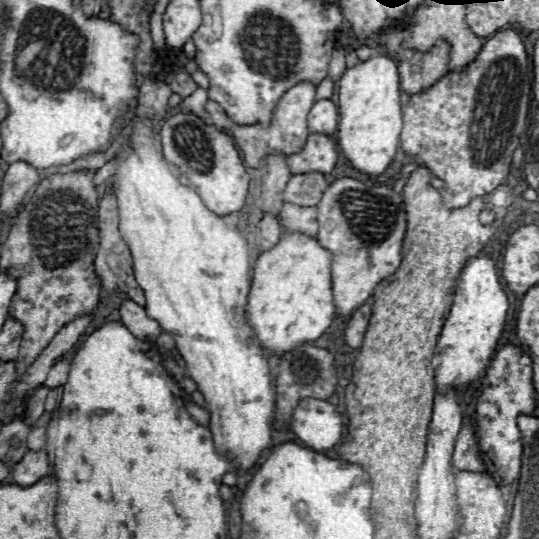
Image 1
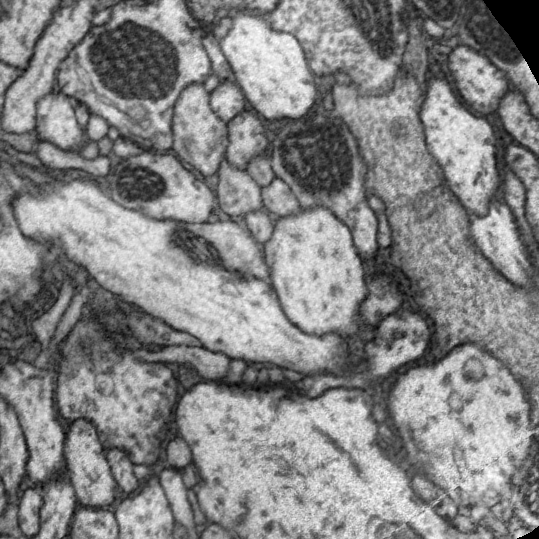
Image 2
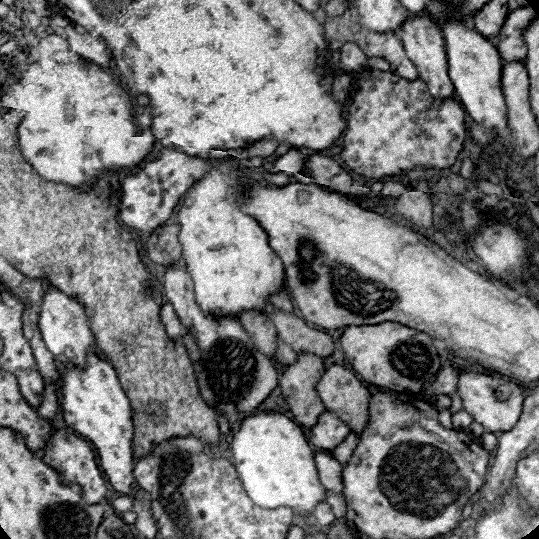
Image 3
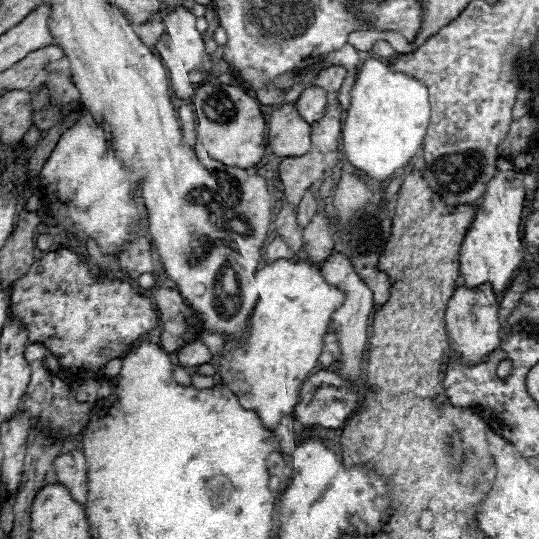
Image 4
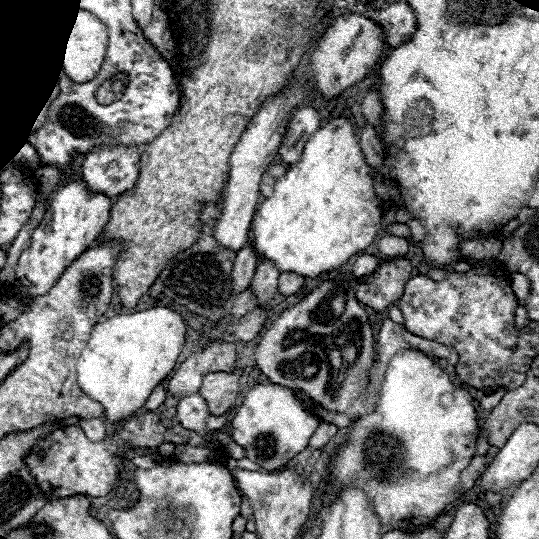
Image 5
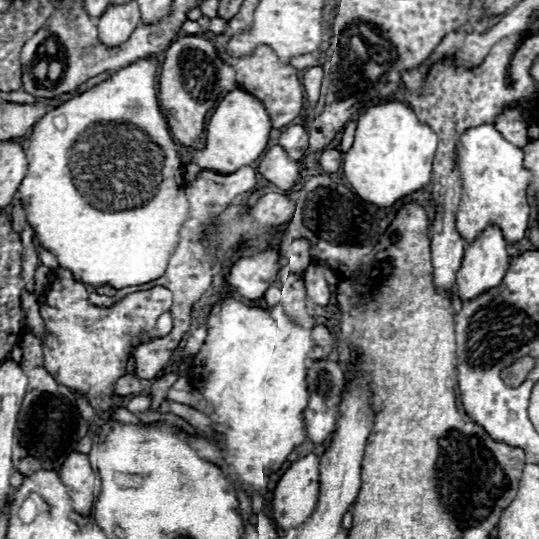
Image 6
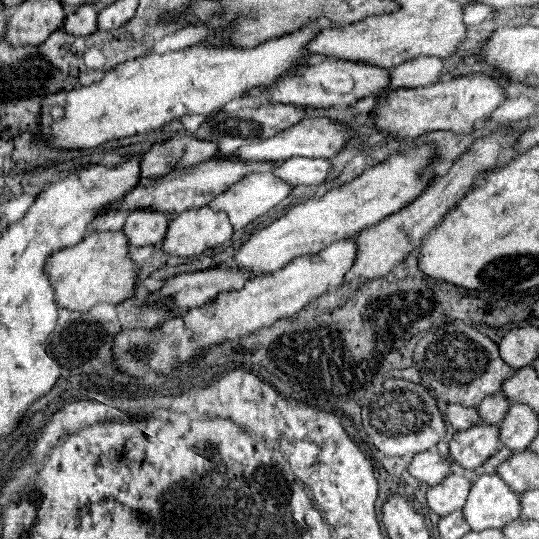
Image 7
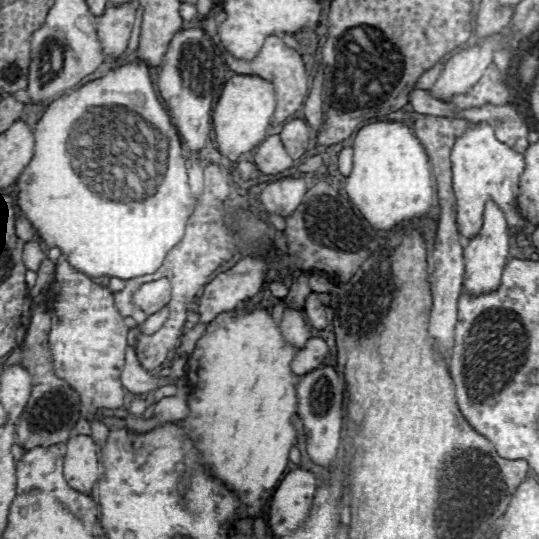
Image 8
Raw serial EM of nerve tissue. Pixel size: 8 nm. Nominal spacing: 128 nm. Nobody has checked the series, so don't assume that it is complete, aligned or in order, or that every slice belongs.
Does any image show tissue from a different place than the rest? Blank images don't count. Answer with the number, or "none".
7

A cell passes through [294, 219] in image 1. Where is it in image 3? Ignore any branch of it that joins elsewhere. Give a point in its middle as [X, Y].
[262, 331]

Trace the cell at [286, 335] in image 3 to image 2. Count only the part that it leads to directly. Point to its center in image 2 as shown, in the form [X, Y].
[240, 193]

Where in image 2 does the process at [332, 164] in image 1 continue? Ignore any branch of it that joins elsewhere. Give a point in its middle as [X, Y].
[248, 139]

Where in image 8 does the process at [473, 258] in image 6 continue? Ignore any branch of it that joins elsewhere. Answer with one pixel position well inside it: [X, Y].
[486, 256]

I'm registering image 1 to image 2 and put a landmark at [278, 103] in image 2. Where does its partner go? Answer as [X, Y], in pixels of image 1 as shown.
[356, 160]

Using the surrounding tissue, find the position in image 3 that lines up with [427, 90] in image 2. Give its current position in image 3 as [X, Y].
[126, 455]

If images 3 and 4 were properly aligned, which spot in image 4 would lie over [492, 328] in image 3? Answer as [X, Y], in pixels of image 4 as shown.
[135, 108]

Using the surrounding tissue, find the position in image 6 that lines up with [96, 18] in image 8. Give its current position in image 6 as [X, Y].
[94, 28]

